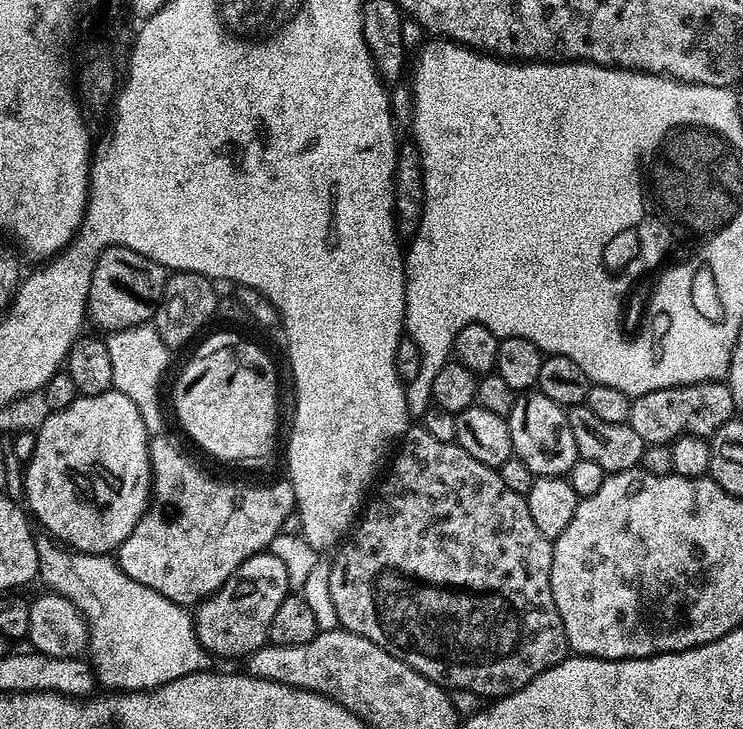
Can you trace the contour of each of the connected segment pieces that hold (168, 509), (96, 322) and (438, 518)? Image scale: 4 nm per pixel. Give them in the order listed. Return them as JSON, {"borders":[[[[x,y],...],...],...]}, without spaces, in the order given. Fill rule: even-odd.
{"borders":[[[[167,435],[151,437],[148,445],[152,463],[152,495],[148,509],[134,526],[134,530],[125,538],[114,553],[114,559],[120,569],[130,578],[158,590],[170,602],[185,606],[199,605],[213,592],[228,581],[242,562],[254,554],[265,551],[268,544],[280,532],[280,527],[293,515],[296,495],[292,481],[281,478],[277,484],[268,484],[265,488],[236,488],[232,484],[223,484],[212,476],[207,476],[196,464],[191,464],[174,445]]],[[[113,246],[101,251],[92,272],[86,320],[96,328],[133,328],[149,323],[164,297],[170,272],[158,262],[146,258],[135,247]]],[[[412,426],[404,433],[399,448],[395,453],[396,461],[395,456],[391,461],[392,469],[391,464],[387,469],[388,477],[386,472],[375,489],[376,497],[374,492],[354,531],[335,549],[331,557],[330,599],[334,602],[339,627],[382,646],[382,650],[406,662],[406,666],[418,670],[418,674],[433,680],[445,690],[470,690],[481,698],[499,698],[522,690],[522,686],[529,684],[535,676],[562,663],[570,652],[562,618],[554,606],[554,594],[550,586],[553,541],[548,540],[546,534],[538,530],[538,526],[534,526],[527,499],[514,494],[514,490],[510,490],[506,482],[502,482],[497,469],[478,462],[478,458],[470,458],[470,454],[466,454],[466,450],[462,450],[454,442],[438,442],[438,438],[426,434],[422,426]]]]}

